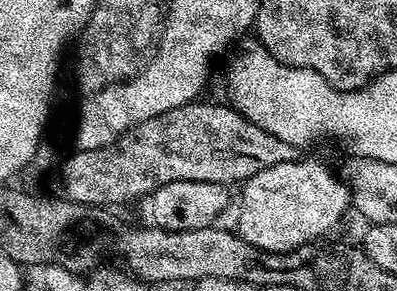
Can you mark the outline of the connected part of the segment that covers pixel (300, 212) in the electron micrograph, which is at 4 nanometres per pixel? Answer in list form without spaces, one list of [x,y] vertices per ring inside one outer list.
[[[298,157],[295,162],[275,164],[255,176],[245,179],[241,190],[241,215],[237,218],[236,229],[255,248],[267,252],[287,252],[308,242],[317,242],[320,234],[325,234],[351,206],[349,187],[337,178],[317,158]]]

